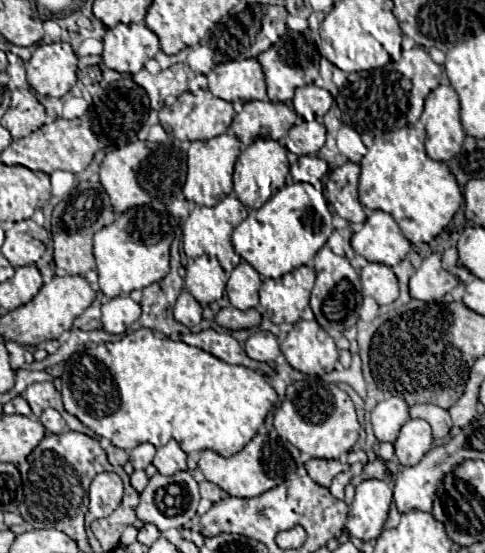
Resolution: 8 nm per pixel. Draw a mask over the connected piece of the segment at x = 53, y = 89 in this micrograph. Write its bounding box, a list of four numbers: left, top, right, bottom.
[26,44,78,98]

